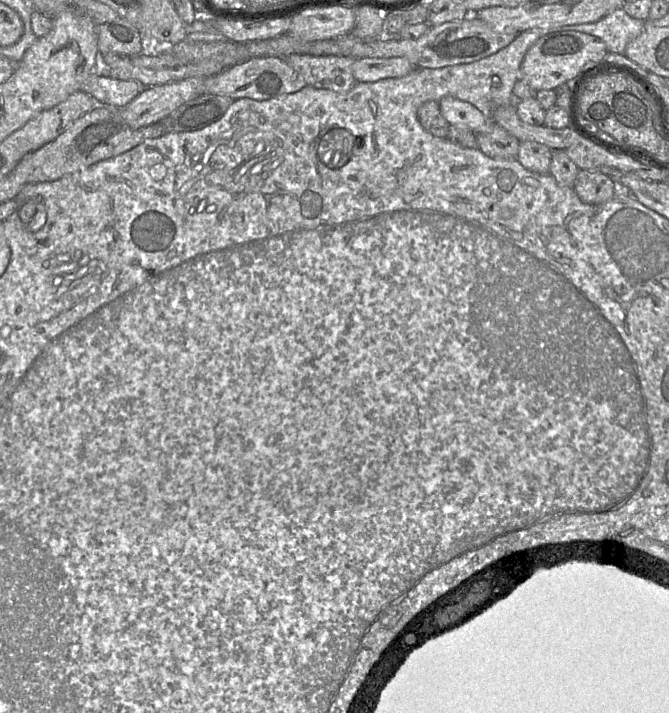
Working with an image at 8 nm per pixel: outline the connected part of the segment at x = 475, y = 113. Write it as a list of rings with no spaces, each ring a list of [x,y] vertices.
[[[446,96],[439,101],[442,115],[450,125],[466,127],[475,134],[489,132],[492,120],[487,119],[474,105],[455,97]]]

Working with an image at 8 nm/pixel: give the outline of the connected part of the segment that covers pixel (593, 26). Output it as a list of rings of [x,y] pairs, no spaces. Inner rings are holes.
[[[619,8],[597,22],[564,26],[561,30],[576,30],[595,36],[605,43],[608,52],[625,55],[627,45],[641,34],[643,25],[644,21],[629,16],[624,8]]]

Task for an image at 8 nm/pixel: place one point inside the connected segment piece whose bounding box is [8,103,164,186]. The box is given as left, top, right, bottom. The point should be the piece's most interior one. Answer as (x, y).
(100, 134)

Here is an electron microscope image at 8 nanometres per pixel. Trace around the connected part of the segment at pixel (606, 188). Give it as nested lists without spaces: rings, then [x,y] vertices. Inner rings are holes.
[[[580,169],[574,183],[574,190],[581,201],[587,204],[601,204],[613,198],[618,190],[609,176],[590,170]]]

